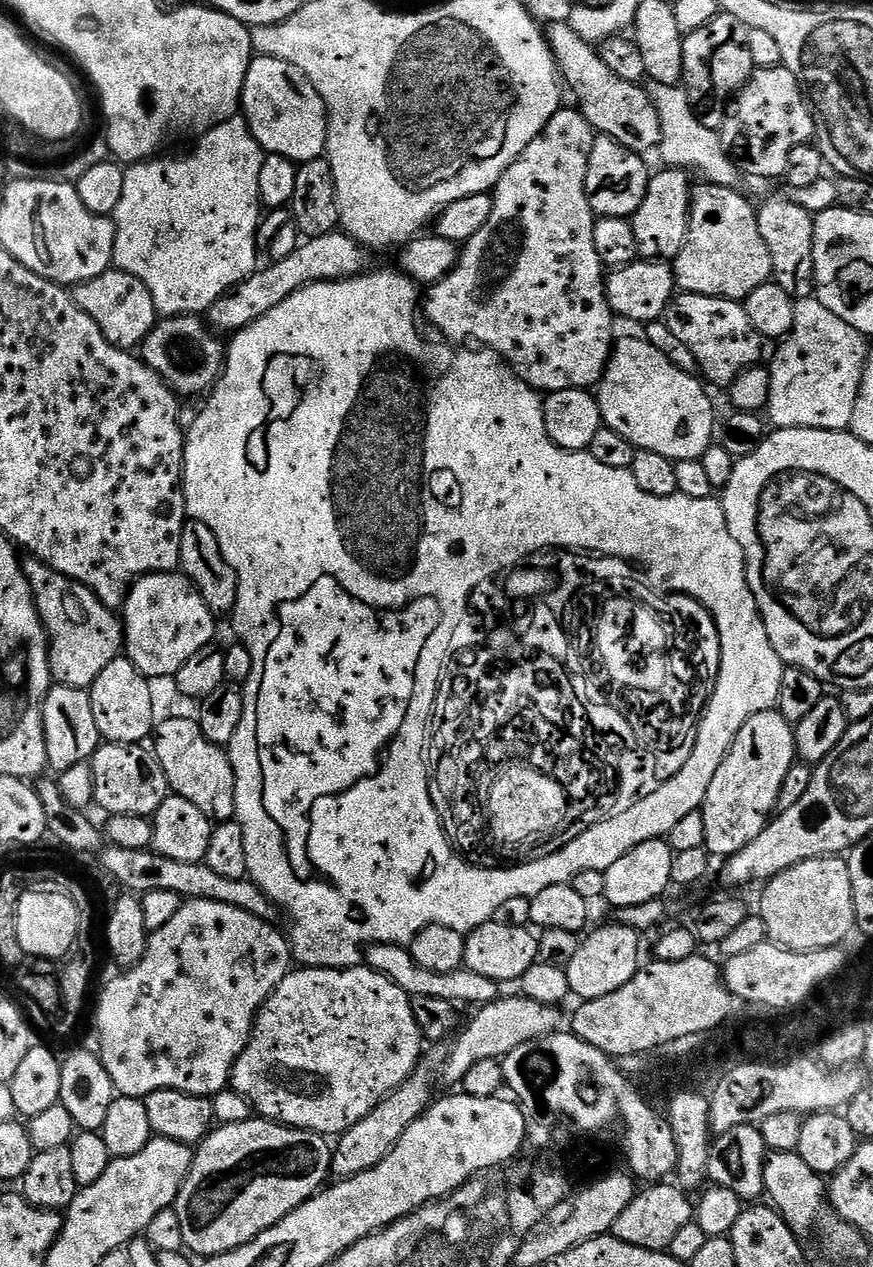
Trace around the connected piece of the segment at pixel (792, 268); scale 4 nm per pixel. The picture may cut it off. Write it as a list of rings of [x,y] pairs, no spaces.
[[[780,194],[780,196],[772,196],[764,205],[759,205],[756,213],[758,218],[758,230],[762,230],[762,238],[766,242],[766,250],[770,250],[770,262],[772,263],[772,280],[778,286],[782,286],[782,290],[786,290],[786,294],[790,294],[792,299],[806,300],[813,295],[814,285],[816,283],[816,275],[814,274],[814,226],[816,225],[813,213],[802,210],[802,206],[798,206],[793,200],[788,199],[787,195]]]

